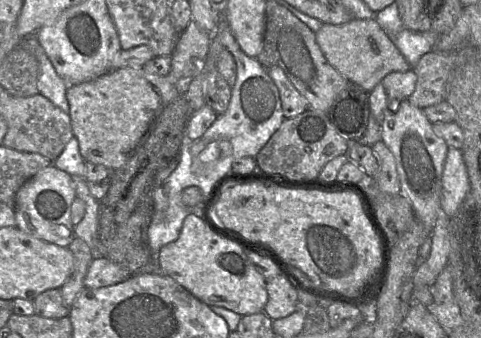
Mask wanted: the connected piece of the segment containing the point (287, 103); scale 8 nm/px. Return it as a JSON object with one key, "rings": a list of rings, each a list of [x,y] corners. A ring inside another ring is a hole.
{"rings":[[[272,66],[266,71],[279,91],[285,119],[296,117],[309,108],[306,98],[299,93],[280,67]]]}

